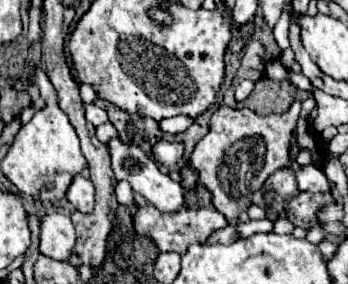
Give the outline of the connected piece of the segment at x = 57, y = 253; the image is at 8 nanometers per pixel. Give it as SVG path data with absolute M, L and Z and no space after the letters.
M52 212L40 220L40 254L66 262L74 242L74 224L66 214Z

